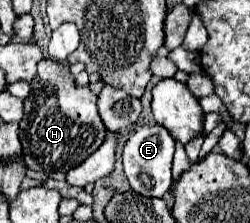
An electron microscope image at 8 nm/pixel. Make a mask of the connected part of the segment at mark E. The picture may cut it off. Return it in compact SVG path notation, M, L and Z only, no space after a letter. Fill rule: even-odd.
M159 124L143 126L129 136L123 146L123 172L131 184L131 190L149 198L163 198L171 186L171 164L173 164L175 140Z

